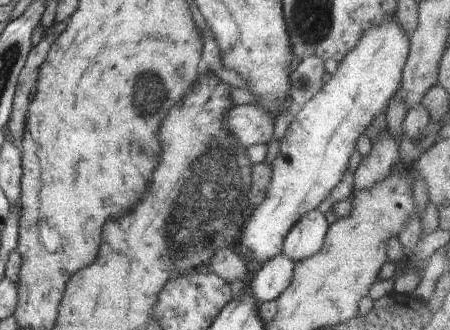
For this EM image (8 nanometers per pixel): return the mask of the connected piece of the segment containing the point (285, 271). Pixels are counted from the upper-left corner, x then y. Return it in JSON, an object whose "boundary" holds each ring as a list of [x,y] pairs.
{"boundary":[[[281,252],[250,277],[247,289],[259,303],[275,300],[291,284],[294,268],[295,262]]]}

